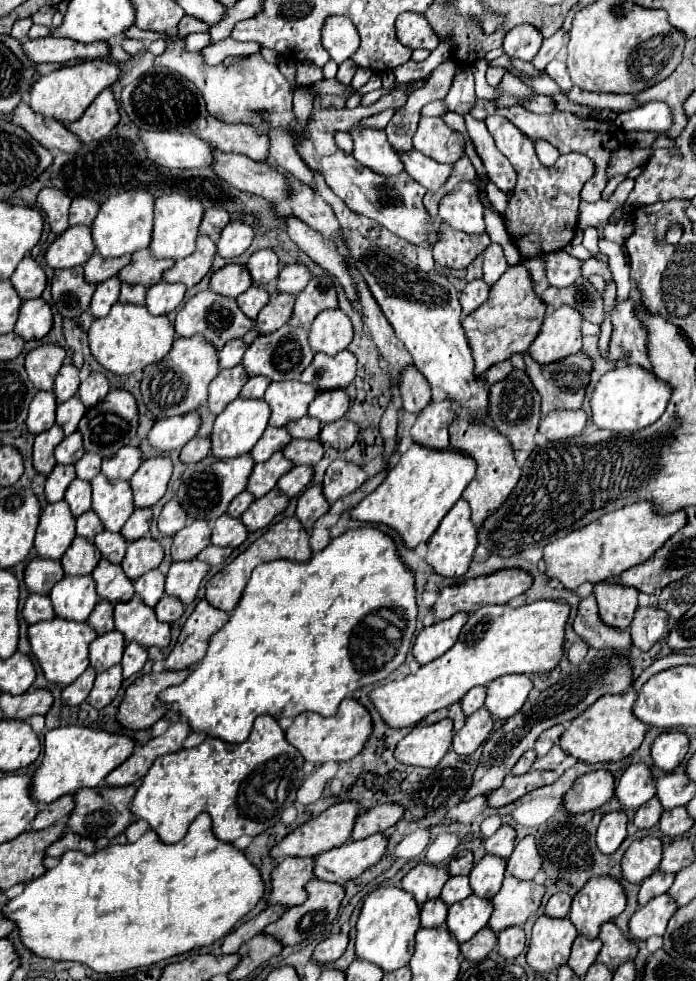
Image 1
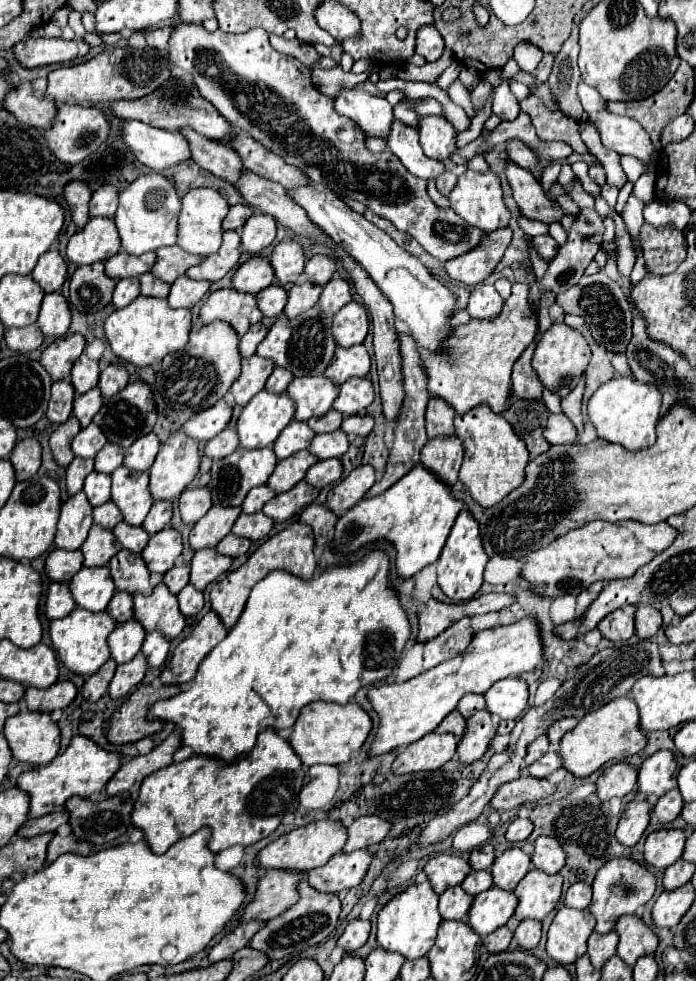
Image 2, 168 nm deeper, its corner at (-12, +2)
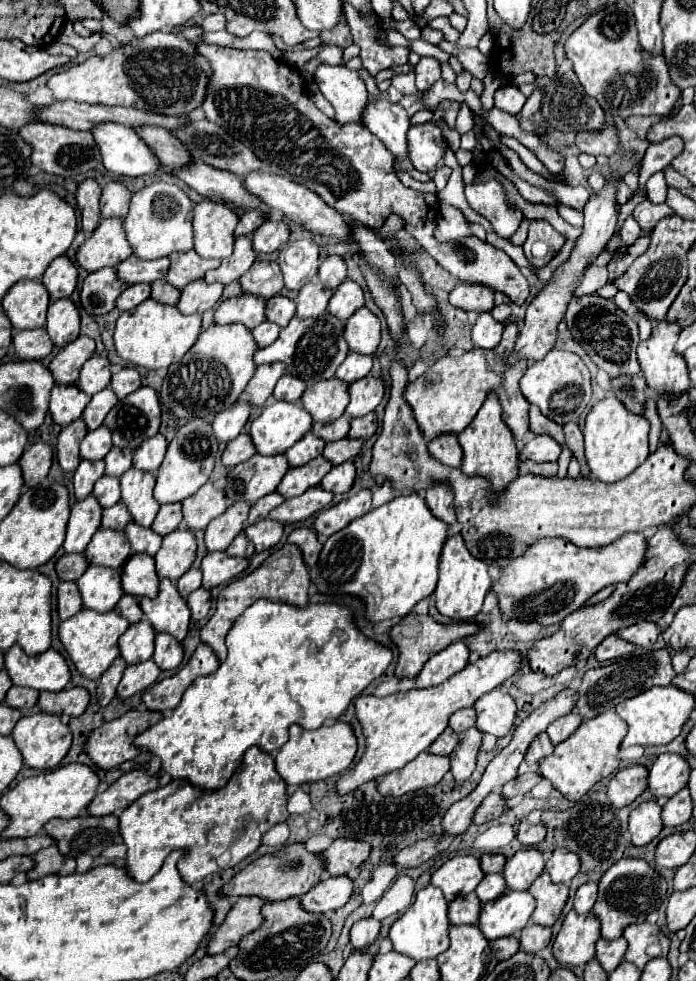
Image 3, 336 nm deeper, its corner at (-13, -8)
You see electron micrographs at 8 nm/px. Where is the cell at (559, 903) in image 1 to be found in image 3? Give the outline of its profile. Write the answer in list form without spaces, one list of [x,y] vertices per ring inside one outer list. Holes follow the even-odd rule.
[[[585,882],[577,888],[577,894],[575,894],[575,904],[573,908],[579,912],[579,914],[589,914],[593,910],[593,904],[597,900],[597,882]]]

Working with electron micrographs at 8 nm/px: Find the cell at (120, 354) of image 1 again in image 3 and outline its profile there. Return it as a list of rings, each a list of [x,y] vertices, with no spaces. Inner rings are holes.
[[[153,298],[141,302],[141,306],[123,312],[117,320],[115,328],[115,348],[117,354],[133,366],[141,366],[147,370],[167,368],[173,362],[179,362],[183,354],[195,344],[201,332],[201,316],[191,314],[185,316],[177,306],[157,304]]]

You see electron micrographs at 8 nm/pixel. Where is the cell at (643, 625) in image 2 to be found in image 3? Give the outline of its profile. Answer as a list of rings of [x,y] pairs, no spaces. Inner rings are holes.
[[[637,622],[635,626],[619,630],[617,636],[635,644],[635,646],[651,648],[659,636],[659,630],[657,630],[657,624],[653,624],[653,622]]]

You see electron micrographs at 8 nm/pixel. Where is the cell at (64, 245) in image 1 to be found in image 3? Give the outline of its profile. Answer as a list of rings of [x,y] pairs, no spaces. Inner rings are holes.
[[[109,218],[97,226],[91,238],[87,238],[85,244],[77,250],[77,262],[81,268],[95,272],[105,266],[117,266],[133,254],[121,222],[121,218]]]

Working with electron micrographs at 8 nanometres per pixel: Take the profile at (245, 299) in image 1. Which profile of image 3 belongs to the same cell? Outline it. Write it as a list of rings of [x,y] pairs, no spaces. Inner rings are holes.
[[[273,296],[267,300],[267,320],[277,322],[281,328],[289,324],[289,320],[295,316],[295,302],[287,296]]]

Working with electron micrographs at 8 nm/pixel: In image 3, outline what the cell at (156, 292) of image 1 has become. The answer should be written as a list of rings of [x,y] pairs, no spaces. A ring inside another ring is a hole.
[[[197,280],[183,288],[177,308],[183,314],[203,314],[209,310],[223,294],[223,284],[207,284],[205,280]]]

